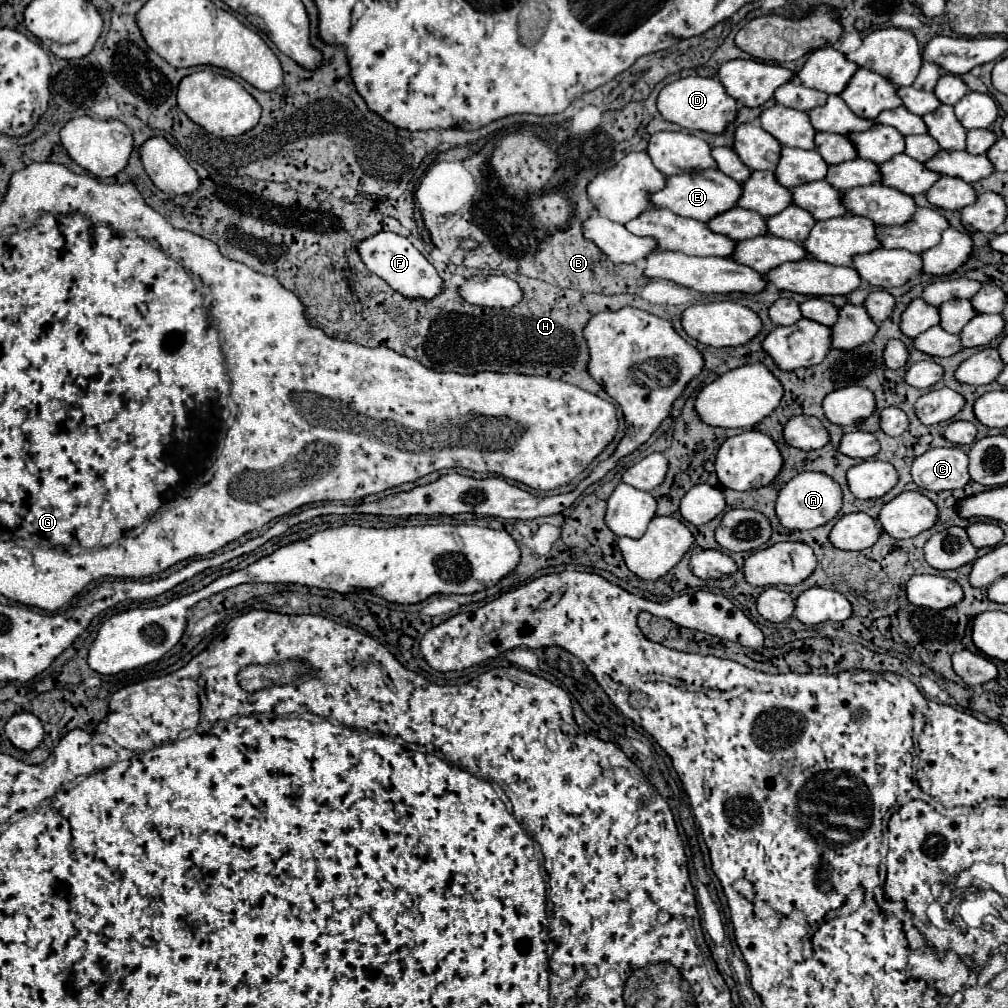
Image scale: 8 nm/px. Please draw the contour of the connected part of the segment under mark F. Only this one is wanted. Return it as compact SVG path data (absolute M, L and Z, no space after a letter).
M378 232L358 242L356 248L366 268L386 280L396 292L404 294L406 298L434 298L442 290L442 278L438 276L436 268L404 236L398 236L394 232Z

